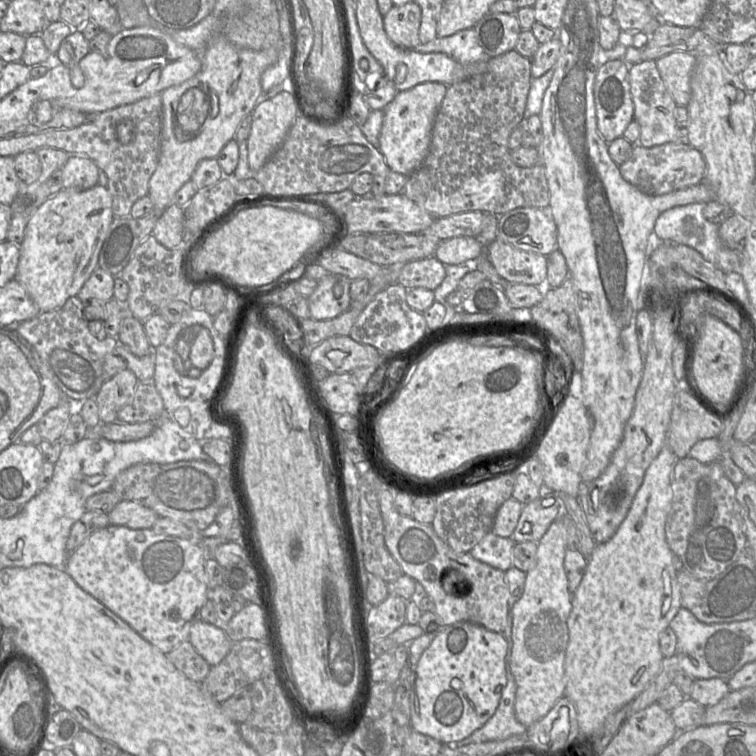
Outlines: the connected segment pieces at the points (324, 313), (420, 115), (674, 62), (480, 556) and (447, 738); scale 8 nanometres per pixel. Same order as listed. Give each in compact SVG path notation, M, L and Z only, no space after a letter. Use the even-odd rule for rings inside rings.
M328 272L307 298L311 318L330 320L348 310L351 305L350 284L351 280L346 276Z
M423 82L397 92L384 108L379 150L390 170L409 176L422 165L429 150L434 118L447 88L448 85L441 82Z
M675 51L658 58L656 61L660 76L679 106L687 106L691 99L691 76L696 66L695 55Z
M489 532L469 554L482 563L506 572L513 566L512 553L515 544L511 537L500 537Z
M457 622L444 627L422 653L412 670L410 688L410 725L417 732L445 743L456 743L481 728L495 713L507 684L505 656L508 643L497 633L471 622Z

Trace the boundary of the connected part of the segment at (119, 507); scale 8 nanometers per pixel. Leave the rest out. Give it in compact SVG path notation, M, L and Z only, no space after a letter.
M121 500L110 513L109 524L130 529L150 529L159 516L152 509L134 501Z

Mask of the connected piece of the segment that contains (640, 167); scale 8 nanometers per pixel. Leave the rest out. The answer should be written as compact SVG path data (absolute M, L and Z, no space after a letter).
M685 140L646 148L633 144L631 156L619 171L624 180L644 194L658 196L696 185L704 180L706 163L702 154Z

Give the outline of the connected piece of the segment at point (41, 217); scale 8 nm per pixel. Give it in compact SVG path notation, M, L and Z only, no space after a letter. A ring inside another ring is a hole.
M99 184L84 191L63 188L28 218L15 279L24 287L40 312L61 309L68 298L79 293L98 268L99 253L113 219L112 197L108 188Z

